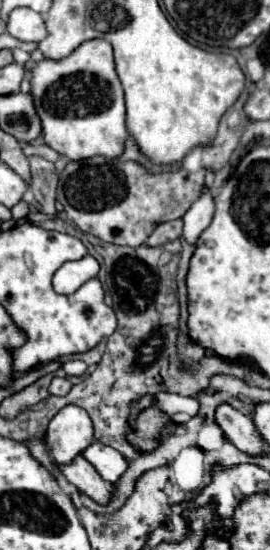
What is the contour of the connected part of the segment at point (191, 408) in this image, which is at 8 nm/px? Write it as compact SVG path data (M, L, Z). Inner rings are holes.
M159 392L153 394L155 402L153 406L157 406L163 414L167 416L177 416L177 414L185 414L185 416L195 416L197 414L197 400L189 398L189 396L181 396L181 394L171 394L171 392Z

